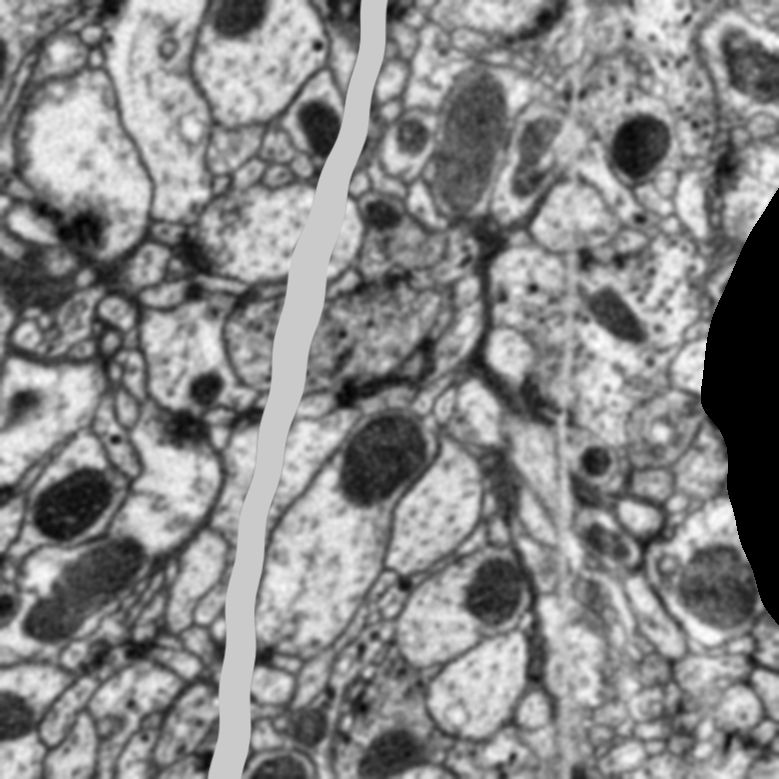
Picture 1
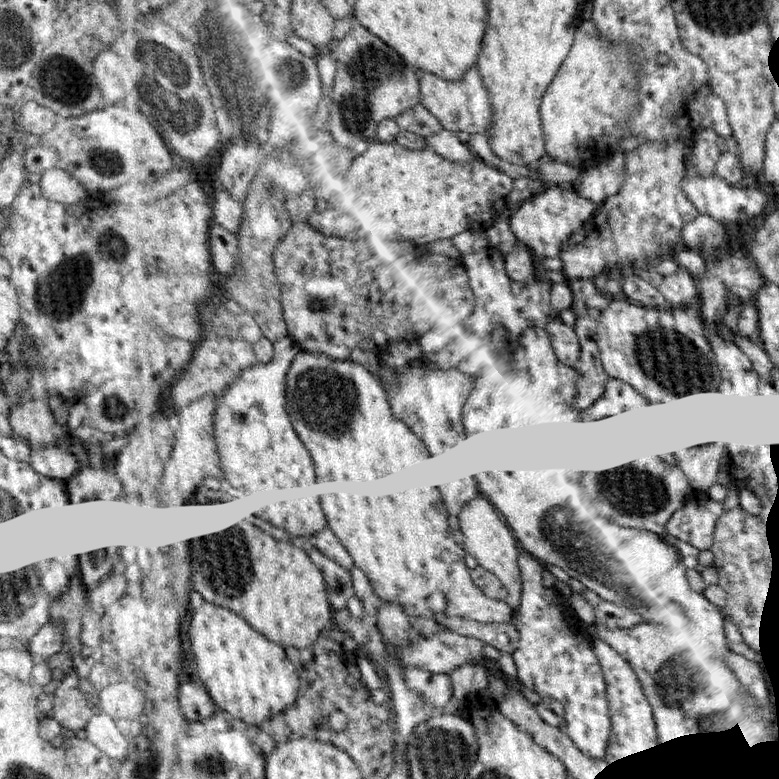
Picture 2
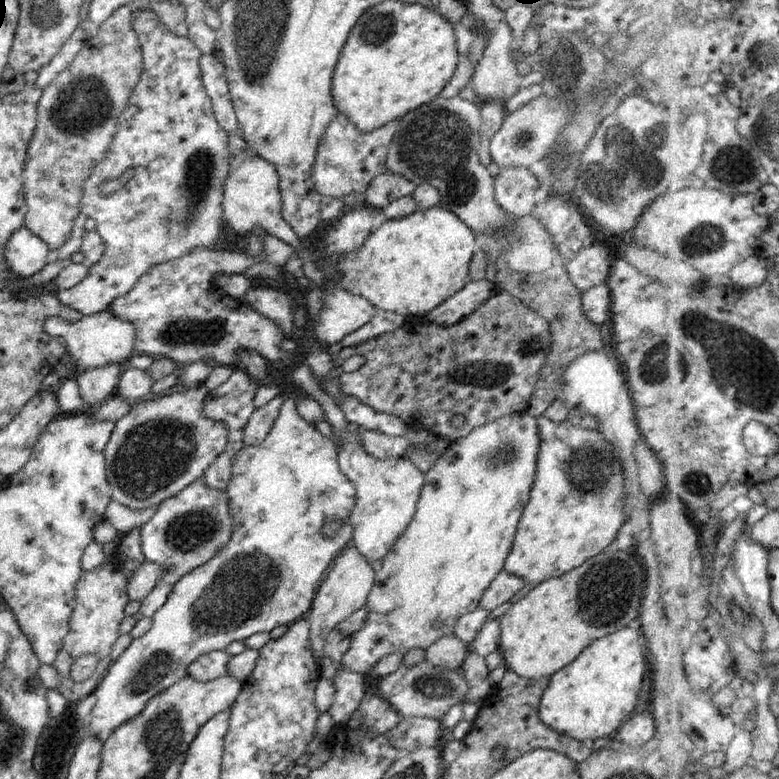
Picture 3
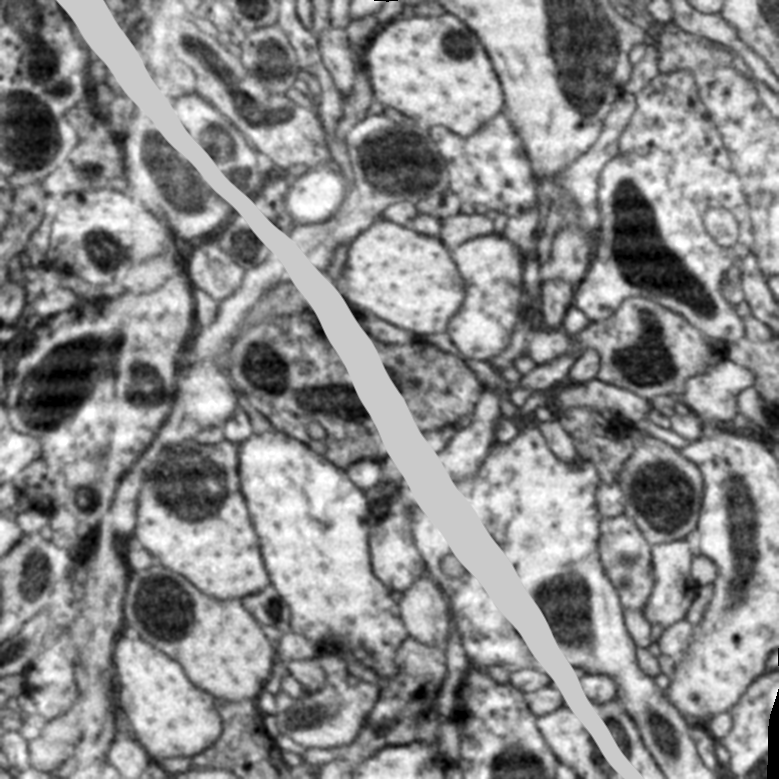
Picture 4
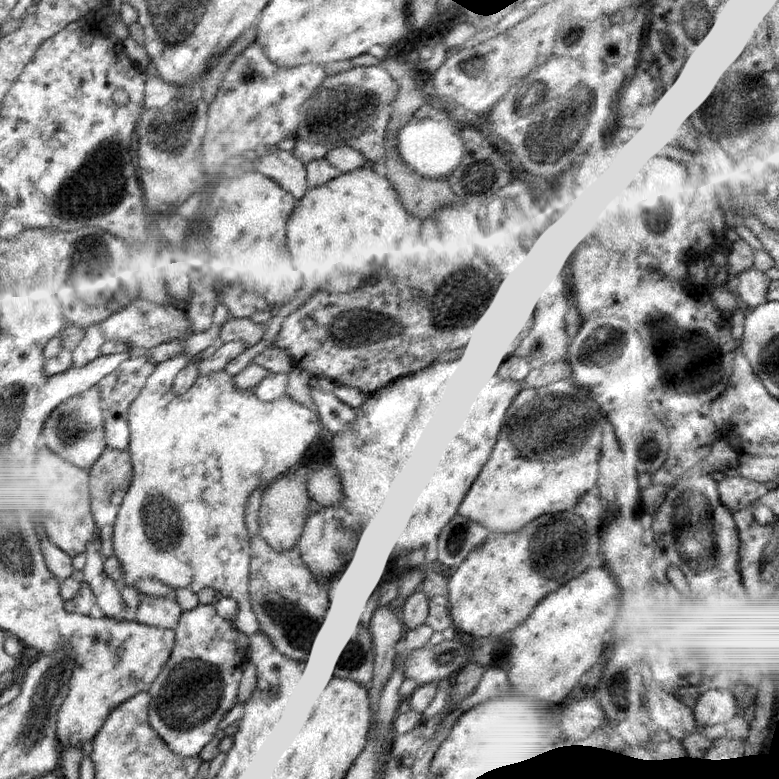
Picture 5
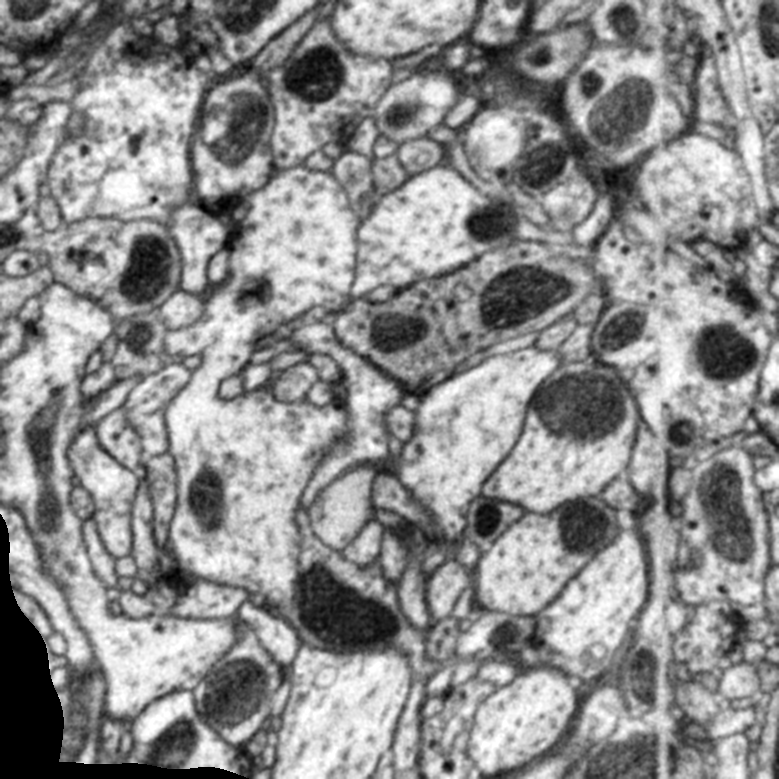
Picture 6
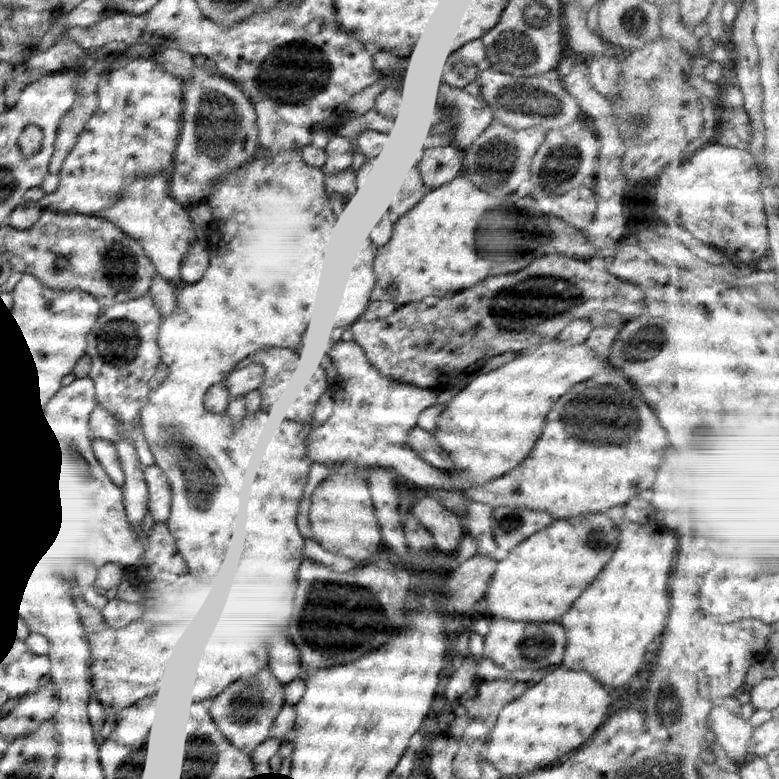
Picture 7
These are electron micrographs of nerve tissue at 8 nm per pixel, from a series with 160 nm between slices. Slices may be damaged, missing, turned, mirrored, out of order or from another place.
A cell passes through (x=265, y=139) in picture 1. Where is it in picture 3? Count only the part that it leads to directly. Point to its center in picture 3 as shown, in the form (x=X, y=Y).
(x=387, y=188)

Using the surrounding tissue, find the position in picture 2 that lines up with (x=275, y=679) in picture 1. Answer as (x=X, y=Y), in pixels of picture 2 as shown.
(x=450, y=654)

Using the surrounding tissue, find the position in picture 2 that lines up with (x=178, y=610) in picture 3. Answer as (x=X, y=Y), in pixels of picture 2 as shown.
(x=657, y=563)

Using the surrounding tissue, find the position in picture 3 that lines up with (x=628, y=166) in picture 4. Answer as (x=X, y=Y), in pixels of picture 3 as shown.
(x=201, y=135)

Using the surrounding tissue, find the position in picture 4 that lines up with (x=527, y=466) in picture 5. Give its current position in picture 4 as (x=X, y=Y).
(x=207, y=518)

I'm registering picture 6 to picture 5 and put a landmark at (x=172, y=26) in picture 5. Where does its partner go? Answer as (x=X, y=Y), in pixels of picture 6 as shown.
(x=237, y=25)

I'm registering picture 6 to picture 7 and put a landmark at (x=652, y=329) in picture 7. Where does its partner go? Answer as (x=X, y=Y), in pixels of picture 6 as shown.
(x=638, y=315)

